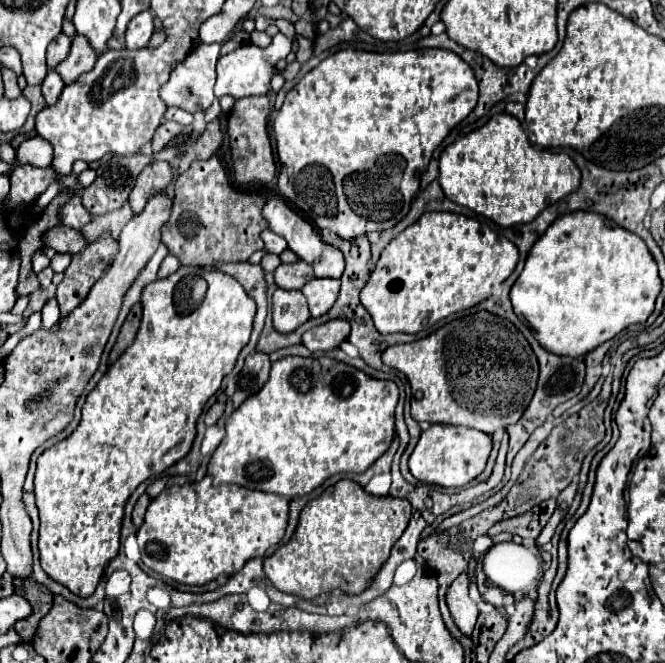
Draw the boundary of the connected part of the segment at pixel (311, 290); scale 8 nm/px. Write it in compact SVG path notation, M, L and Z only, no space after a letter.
M314 278L302 288L302 294L306 296L310 306L310 314L314 318L326 314L334 306L338 292L340 292L340 280L332 278Z

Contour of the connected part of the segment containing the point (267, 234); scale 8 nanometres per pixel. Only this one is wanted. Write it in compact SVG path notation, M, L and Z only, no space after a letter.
M264 230L262 232L262 240L264 240L264 250L272 252L272 254L282 254L288 248L286 240L282 236L274 234L272 230Z

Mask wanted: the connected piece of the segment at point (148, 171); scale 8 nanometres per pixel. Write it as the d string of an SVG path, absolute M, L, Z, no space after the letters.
M154 162L154 164L146 166L140 172L136 186L130 194L130 206L132 206L134 214L140 214L144 210L146 202L150 200L150 196L164 192L170 182L172 182L172 170L170 170L168 162Z

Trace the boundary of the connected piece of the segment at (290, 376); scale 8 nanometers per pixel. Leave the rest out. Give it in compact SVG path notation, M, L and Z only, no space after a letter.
M326 356L280 358L272 364L264 388L244 400L226 420L226 436L208 462L208 474L214 478L214 486L236 484L248 490L282 494L286 498L310 494L334 474L366 472L390 448L396 402L398 386L392 380L370 378L362 370Z

